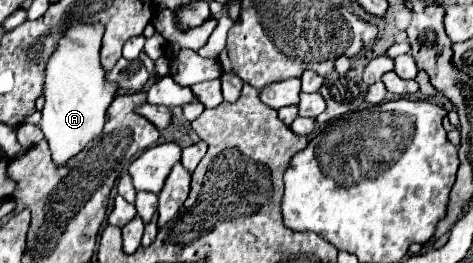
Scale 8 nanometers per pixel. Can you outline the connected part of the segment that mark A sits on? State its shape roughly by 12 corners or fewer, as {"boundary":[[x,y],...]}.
{"boundary":[[73,24],[45,64],[39,128],[57,166],[101,134],[119,90],[103,24]]}

